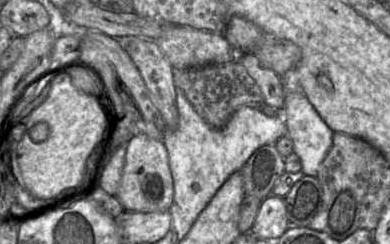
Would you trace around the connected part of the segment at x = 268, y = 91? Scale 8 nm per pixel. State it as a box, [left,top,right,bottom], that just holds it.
[237,54,286,109]

